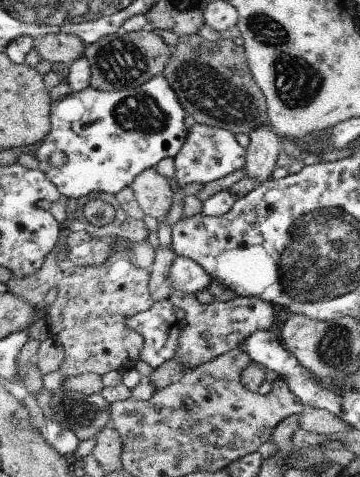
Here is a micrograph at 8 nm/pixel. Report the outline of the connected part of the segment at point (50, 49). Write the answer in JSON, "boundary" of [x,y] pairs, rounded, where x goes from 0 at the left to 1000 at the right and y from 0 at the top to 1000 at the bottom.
{"boundary":[[[156,67],[114,78],[92,101],[114,124],[125,124],[142,134],[167,132],[192,138],[206,124],[228,119],[236,90],[228,90],[208,73]]]}

